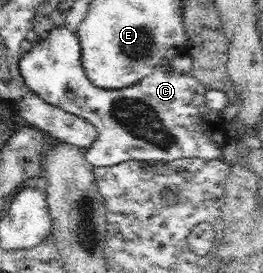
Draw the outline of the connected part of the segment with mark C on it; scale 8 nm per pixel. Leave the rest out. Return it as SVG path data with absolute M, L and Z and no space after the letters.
M56 20L56 26L48 31L45 39L40 39L38 43L33 44L32 49L25 53L21 59L19 59L19 72L25 80L25 84L29 86L29 91L34 91L35 95L39 95L41 99L45 100L45 103L57 106L69 113L74 113L75 115L81 117L81 119L87 120L87 122L92 123L96 130L98 131L99 139L93 142L91 147L85 149L85 159L89 164L94 167L99 166L111 166L123 163L127 160L139 160L146 162L155 162L155 161L165 161L170 162L173 160L181 158L201 158L206 159L207 161L213 161L213 159L223 159L223 149L227 145L229 138L225 132L225 122L220 117L220 110L214 110L209 108L205 104L205 93L206 87L200 82L197 81L196 77L193 77L192 74L192 59L189 54L179 54L173 57L173 59L167 59L163 65L157 66L154 69L154 72L147 77L144 77L140 83L129 86L128 88L118 88L118 89L100 89L97 86L94 86L91 83L91 80L87 77L87 74L83 71L83 66L81 65L81 44L79 44L79 36L77 36L77 30L72 31L59 20Z

